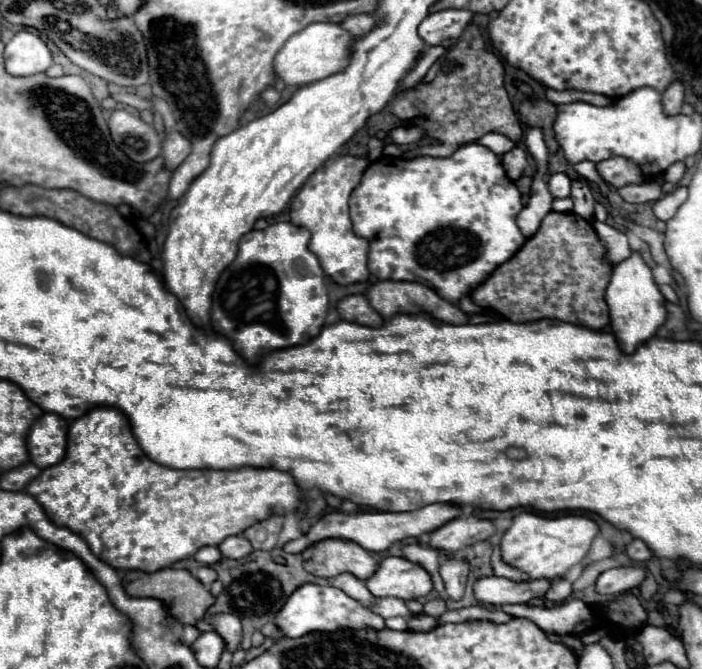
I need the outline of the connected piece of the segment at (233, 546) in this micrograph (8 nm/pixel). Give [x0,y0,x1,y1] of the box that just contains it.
[218,536,252,560]

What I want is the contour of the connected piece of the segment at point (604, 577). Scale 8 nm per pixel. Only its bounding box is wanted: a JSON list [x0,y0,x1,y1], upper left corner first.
[596,566,644,594]

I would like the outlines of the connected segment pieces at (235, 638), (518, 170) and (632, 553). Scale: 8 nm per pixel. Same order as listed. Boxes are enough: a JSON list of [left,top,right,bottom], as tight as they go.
[[210,614,242,652],[502,146,528,180],[626,540,652,562]]

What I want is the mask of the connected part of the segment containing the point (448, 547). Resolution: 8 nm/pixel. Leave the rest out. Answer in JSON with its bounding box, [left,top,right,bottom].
[428,516,496,554]

